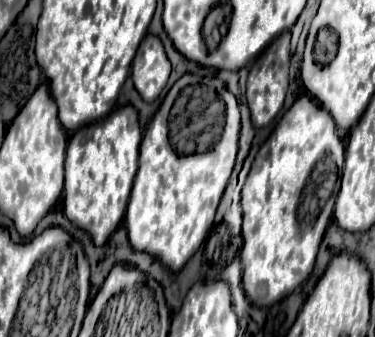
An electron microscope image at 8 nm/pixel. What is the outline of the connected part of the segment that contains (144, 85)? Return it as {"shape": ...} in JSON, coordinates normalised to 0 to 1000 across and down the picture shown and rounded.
{"shape":[[[389,101],[352,178],[352,237],[389,303],[427,285],[453,226],[453,184],[421,107]]]}

